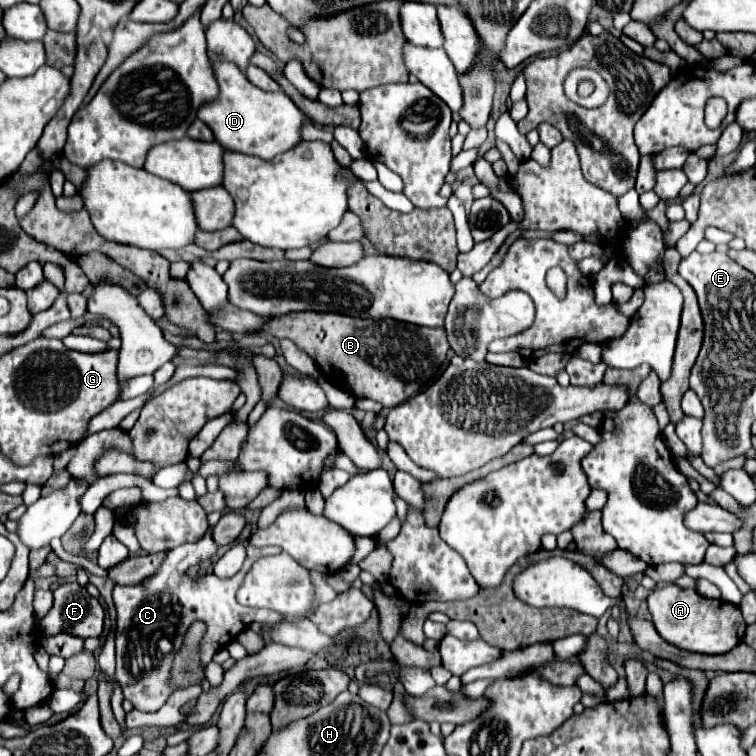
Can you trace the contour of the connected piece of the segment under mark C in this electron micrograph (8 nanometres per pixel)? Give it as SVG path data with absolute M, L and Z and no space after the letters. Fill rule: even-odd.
M212 528L202 536L202 540L194 544L182 544L174 550L168 550L166 560L162 562L162 570L142 582L142 586L116 586L114 588L114 606L118 612L118 630L116 630L116 678L122 686L124 698L134 704L136 710L156 712L170 696L170 688L166 684L170 662L174 650L178 650L184 632L190 628L194 620L206 622L206 634L202 638L202 662L208 664L210 658L228 646L242 630L246 630L252 622L274 624L278 622L278 614L272 610L248 608L236 602L236 592L242 586L244 576L252 568L252 564L270 554L280 554L278 548L266 546L256 548L248 546L248 558L238 574L232 578L218 578L216 574L206 574L204 578L190 580L186 576L188 566L196 562L210 560L218 550L218 544L212 538ZM170 640L174 650L160 650L158 642Z

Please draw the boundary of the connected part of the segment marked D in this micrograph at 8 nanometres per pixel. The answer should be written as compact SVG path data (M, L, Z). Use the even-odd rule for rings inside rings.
M214 62L214 72L216 72L216 78L218 78L218 84L220 84L220 98L218 98L218 102L210 102L210 106L202 106L202 110L198 112L198 118L204 124L210 126L218 144L222 144L226 150L258 156L262 160L272 160L272 158L292 150L294 146L298 146L302 142L302 128L308 122L316 124L302 110L298 110L298 106L294 106L294 102L282 90L264 92L264 90L256 88L252 82L248 82L244 72L238 70L238 66L234 66L230 62L218 62L218 64Z

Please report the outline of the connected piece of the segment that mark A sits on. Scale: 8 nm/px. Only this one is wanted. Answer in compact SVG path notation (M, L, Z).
M664 584L652 590L648 596L648 610L658 634L672 646L688 652L726 654L742 640L746 630L746 622L738 606L724 600L704 598L694 590L682 590L674 584Z

